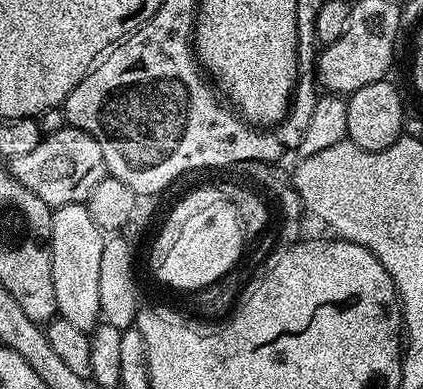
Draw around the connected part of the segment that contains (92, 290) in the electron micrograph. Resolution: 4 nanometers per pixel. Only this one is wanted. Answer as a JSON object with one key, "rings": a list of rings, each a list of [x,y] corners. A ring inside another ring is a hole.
{"rings":[[[70,203],[51,212],[51,260],[53,261],[53,293],[57,297],[58,318],[77,325],[88,333],[99,326],[99,270],[104,232],[93,225],[86,203]]]}

